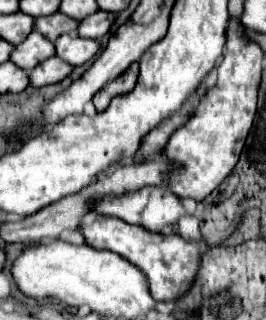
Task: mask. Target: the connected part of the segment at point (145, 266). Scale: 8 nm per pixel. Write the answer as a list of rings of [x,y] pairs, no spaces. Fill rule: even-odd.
[[[94,212],[86,214],[81,222],[81,232],[86,238],[86,244],[94,246],[96,250],[110,250],[114,254],[120,254],[122,258],[130,260],[134,266],[140,266],[140,270],[146,274],[150,294],[156,302],[168,302],[168,300],[178,300],[184,296],[200,268],[202,260],[202,242],[192,242],[184,240],[178,234],[160,234],[156,232],[144,232],[144,228],[136,228],[136,224],[128,224],[120,218],[110,218],[110,216],[99,215]]]

